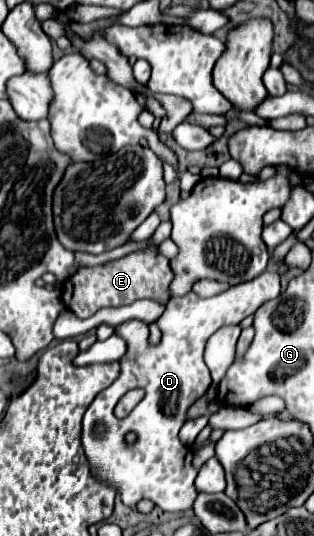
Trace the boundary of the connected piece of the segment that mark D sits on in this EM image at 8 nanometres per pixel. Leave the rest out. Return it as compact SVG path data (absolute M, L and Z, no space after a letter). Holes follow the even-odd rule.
M265 272L251 282L231 286L229 290L211 296L199 298L195 292L185 296L173 296L157 326L161 330L161 342L157 346L149 344L149 328L145 322L129 320L115 326L115 334L125 340L127 352L121 356L119 378L95 396L91 406L83 416L83 448L93 466L93 474L103 478L107 484L115 486L121 492L121 500L125 506L137 506L139 500L149 498L159 508L167 512L181 512L193 506L197 498L195 476L197 470L191 466L193 452L181 444L177 438L187 408L205 394L211 384L209 368L203 360L203 350L207 338L217 332L221 326L239 324L243 318L251 316L263 302L277 298L281 292L279 274ZM143 388L145 398L131 410L131 414L123 420L115 418L113 408L119 398L131 390ZM103 424L103 436L97 436L95 428ZM127 432L137 434L137 442L127 446L123 442Z

